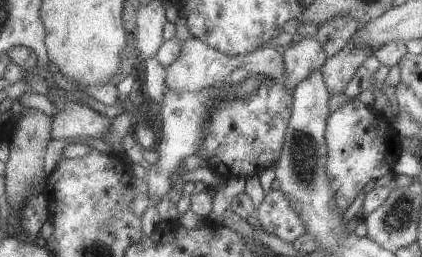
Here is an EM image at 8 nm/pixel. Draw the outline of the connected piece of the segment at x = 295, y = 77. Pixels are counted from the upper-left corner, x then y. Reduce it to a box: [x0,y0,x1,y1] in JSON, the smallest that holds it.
[281,36,326,91]

